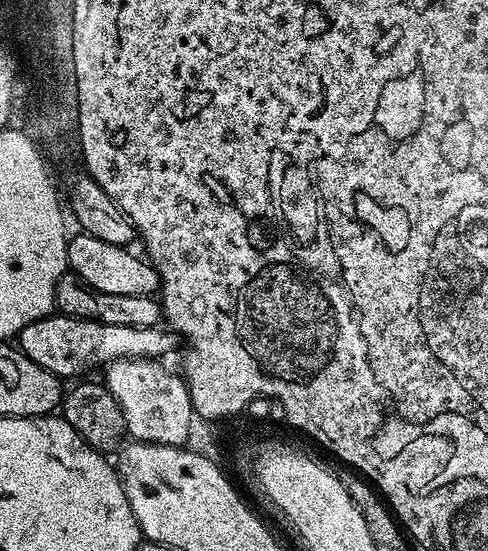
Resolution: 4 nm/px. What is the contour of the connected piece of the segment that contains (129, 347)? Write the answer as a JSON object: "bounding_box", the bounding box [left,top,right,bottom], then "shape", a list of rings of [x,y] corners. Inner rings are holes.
{"bounding_box":[18,313,178,380],"shape":[[[53,313],[47,318],[30,324],[18,335],[18,349],[34,364],[46,368],[61,380],[79,379],[88,376],[91,370],[107,367],[119,358],[160,360],[175,348],[178,338],[171,329],[151,326],[150,328],[122,328],[122,324],[102,324],[85,318],[69,318],[66,314]]]}

